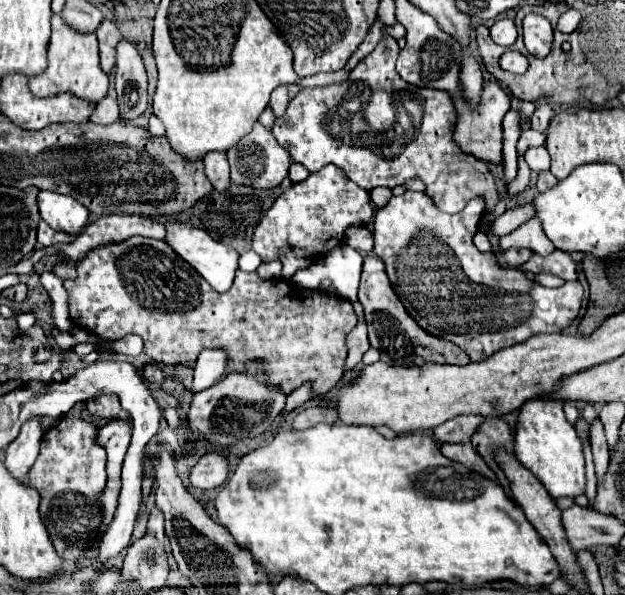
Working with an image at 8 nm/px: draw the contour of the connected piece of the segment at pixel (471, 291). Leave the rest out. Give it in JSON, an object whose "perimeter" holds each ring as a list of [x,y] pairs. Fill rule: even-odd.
{"perimeter":[[[403,192],[401,196],[393,196],[385,208],[377,210],[373,232],[373,252],[383,260],[389,282],[411,318],[425,332],[457,344],[471,358],[471,362],[479,362],[507,346],[525,342],[533,334],[565,330],[577,318],[583,302],[583,286],[579,282],[565,282],[561,288],[549,288],[549,300],[541,300],[541,296],[545,296],[545,286],[529,280],[519,270],[503,270],[493,252],[479,252],[473,246],[473,236],[481,216],[481,200],[469,202],[461,214],[445,214],[425,192]],[[517,292],[529,292],[533,300],[529,300],[529,296],[527,300],[519,300],[525,296],[517,296]]]}

